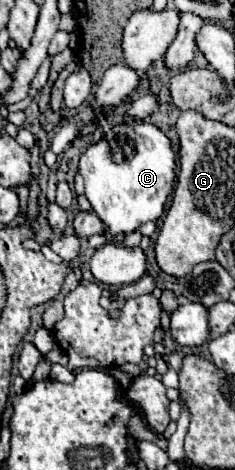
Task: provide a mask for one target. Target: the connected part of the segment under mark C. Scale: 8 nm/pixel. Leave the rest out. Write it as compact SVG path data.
M120 122L112 130L104 134L104 138L96 144L92 144L82 156L80 156L80 174L86 182L86 198L90 200L96 214L102 218L102 222L108 226L112 234L124 234L138 230L140 224L148 220L158 220L164 212L164 206L168 202L168 196L174 190L174 174L176 162L174 152L170 146L170 140L166 134L162 134L156 126L146 122Z

